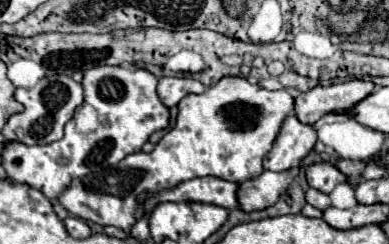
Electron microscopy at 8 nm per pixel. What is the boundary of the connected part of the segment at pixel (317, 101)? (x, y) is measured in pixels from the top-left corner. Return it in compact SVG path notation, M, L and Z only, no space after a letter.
M349 80L343 84L315 86L295 96L295 116L303 124L315 124L321 116L335 110L349 110L353 104L369 96L373 90L371 82Z

